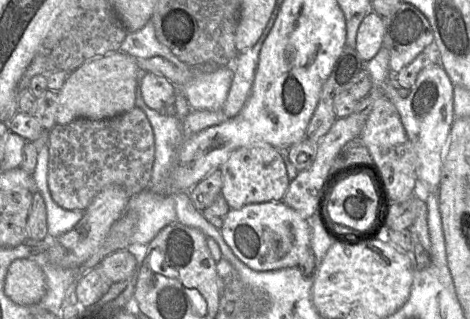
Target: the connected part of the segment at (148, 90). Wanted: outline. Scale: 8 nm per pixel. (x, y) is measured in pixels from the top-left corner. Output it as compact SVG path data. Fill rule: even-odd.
M147 72L141 81L141 91L145 104L153 110L164 112L166 106L175 103L175 86L162 75Z

